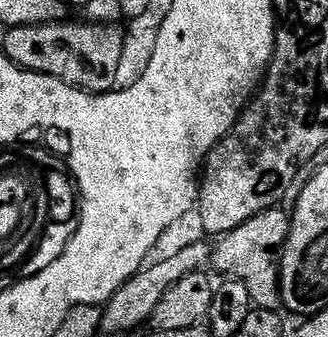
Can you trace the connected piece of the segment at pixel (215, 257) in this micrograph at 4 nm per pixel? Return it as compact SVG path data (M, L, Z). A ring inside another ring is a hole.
M281 209L265 211L261 215L251 217L243 225L239 225L229 234L220 236L217 245L212 248L211 263L222 271L223 276L230 280L240 280L252 292L258 308L276 308L281 301L279 286L279 259L275 254L284 248L289 240L290 216L281 212Z

